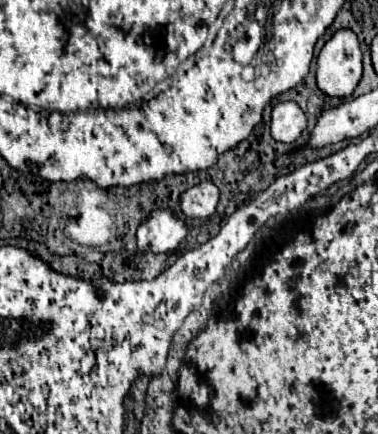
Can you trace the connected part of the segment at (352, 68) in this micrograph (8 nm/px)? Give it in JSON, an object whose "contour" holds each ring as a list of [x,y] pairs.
{"contour":[[[349,29],[337,31],[317,57],[317,87],[329,97],[349,97],[361,81],[361,49]]]}

